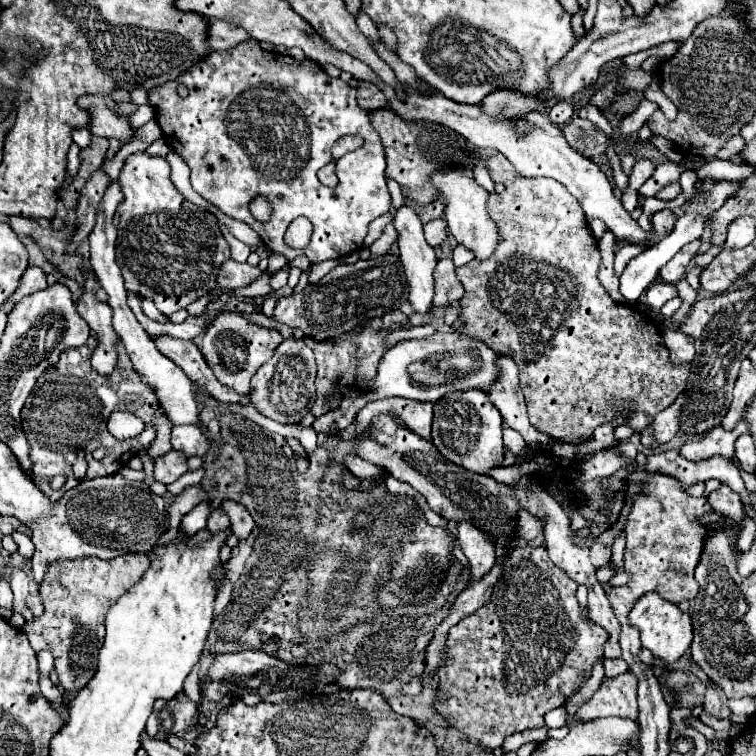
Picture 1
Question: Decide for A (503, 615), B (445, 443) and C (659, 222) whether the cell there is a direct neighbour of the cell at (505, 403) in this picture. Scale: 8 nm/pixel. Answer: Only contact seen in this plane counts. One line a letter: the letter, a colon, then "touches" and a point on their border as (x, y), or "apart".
A: apart
B: touches (495, 407)
C: apart

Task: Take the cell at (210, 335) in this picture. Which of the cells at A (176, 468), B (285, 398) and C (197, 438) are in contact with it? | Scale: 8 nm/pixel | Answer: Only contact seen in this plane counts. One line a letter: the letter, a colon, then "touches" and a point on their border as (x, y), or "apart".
A: apart
B: touches (262, 365)
C: apart

